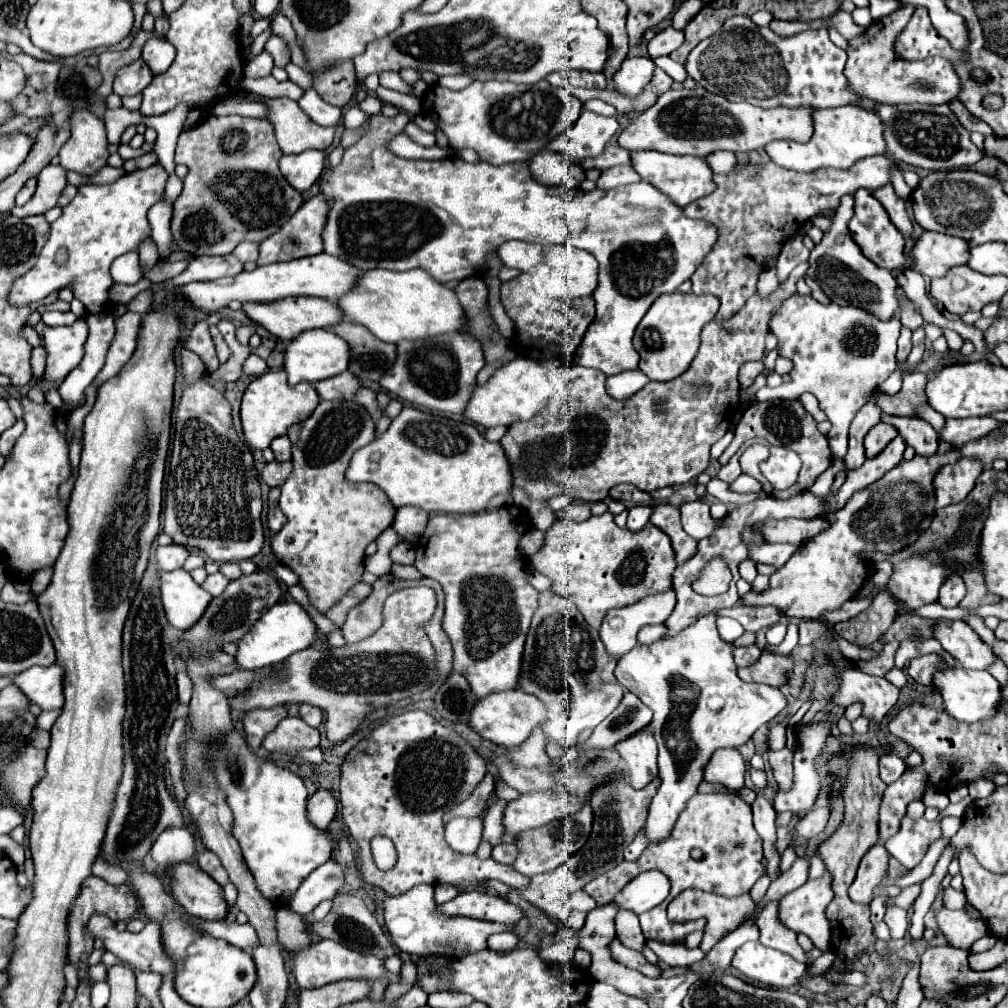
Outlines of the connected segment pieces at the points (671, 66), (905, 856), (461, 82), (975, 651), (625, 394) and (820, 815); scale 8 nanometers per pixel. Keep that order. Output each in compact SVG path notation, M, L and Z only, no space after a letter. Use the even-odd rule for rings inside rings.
M659 57L659 59L655 59L655 65L657 65L659 69L663 69L677 85L681 85L681 83L685 81L685 77L687 77L685 65L675 63L671 57Z
M907 817L901 823L901 829L895 837L885 843L885 849L891 857L895 857L903 867L913 869L927 851L927 845L941 837L939 821L919 819L917 823Z
M445 75L445 77L439 77L439 83L441 83L443 87L455 89L455 91L465 89L471 81L473 81L473 77L469 77L469 75Z
M935 619L933 637L965 669L987 669L997 659L965 621Z
M635 369L635 371L623 371L623 373L617 373L613 377L607 377L607 393L613 399L625 401L633 393L637 393L639 389L643 389L647 383L649 383L649 379L645 375L641 375L639 369Z
M821 807L821 809L811 809L809 813L805 813L797 825L793 827L793 833L797 837L803 837L803 839L811 839L813 835L821 833L827 825L827 819L829 819L829 809L827 807Z

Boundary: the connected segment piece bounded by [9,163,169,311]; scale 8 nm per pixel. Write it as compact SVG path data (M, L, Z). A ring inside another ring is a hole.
M155 163L147 169L125 173L107 185L79 185L75 199L65 205L61 217L51 223L51 237L45 243L37 265L23 277L15 279L9 291L9 303L13 307L25 307L33 301L41 301L53 291L71 289L75 299L79 299L87 311L111 309L111 301L107 297L107 291L113 285L109 267L119 255L137 249L139 243L151 235L147 211L163 197L167 179L169 173L161 163ZM59 247L67 247L69 253L69 259L63 265L53 263Z

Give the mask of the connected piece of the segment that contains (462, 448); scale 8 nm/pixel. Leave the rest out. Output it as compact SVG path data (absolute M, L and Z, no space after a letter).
M403 407L403 411L391 421L389 429L381 437L355 451L345 477L353 483L369 481L379 485L395 507L417 505L427 513L479 513L485 509L513 505L513 477L509 475L509 461L505 459L505 451L501 451L499 443L487 441L469 423L457 423L453 419L429 415L413 407Z

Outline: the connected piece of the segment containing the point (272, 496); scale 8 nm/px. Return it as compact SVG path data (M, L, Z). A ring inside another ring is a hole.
M273 487L269 491L269 513L267 513L267 525L271 531L279 531L285 525L285 515L279 509L279 487Z

